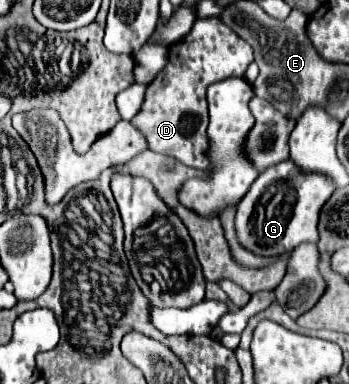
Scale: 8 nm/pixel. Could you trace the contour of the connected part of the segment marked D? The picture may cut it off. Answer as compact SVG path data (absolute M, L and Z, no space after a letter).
M216 16L198 18L192 32L170 46L168 64L154 82L148 84L140 112L130 120L132 126L144 134L152 152L172 156L190 168L208 170L206 88L226 76L242 76L252 60L252 46Z

